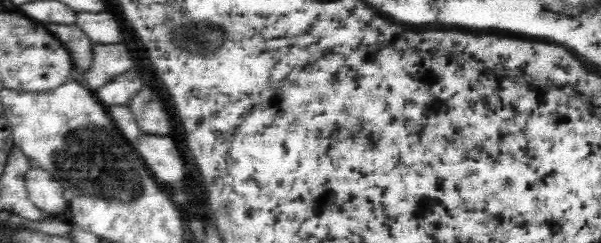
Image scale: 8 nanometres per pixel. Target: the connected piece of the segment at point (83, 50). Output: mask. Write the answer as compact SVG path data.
M45 23L44 27L69 51L75 69L85 71L91 65L93 43L79 27L57 23Z

